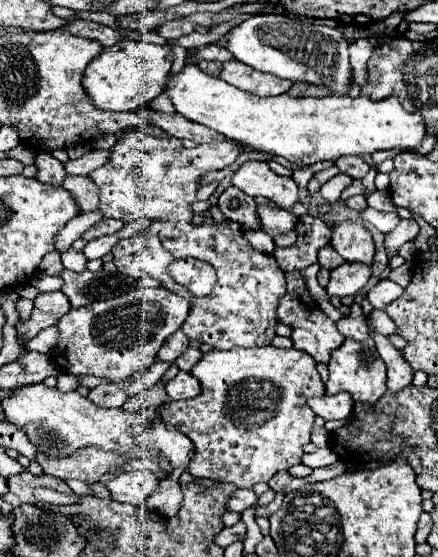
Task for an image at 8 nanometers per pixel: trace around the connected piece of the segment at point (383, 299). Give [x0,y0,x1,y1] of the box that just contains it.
[368,280,404,310]

